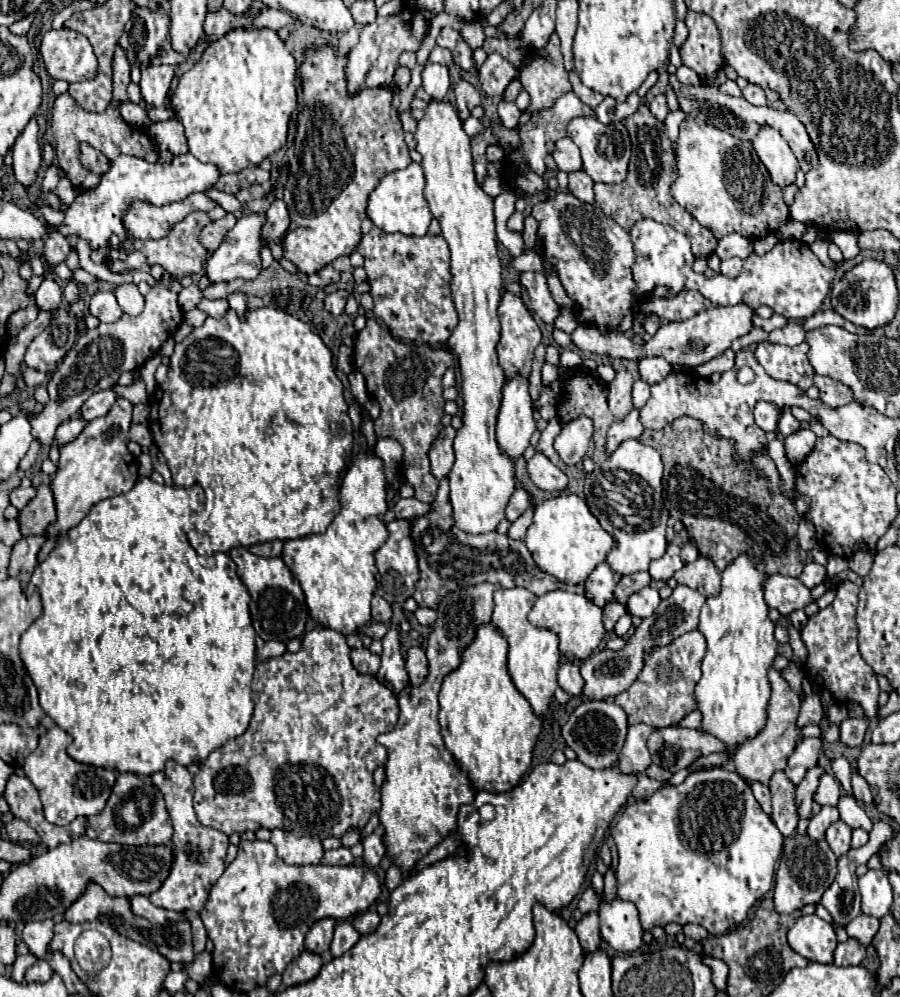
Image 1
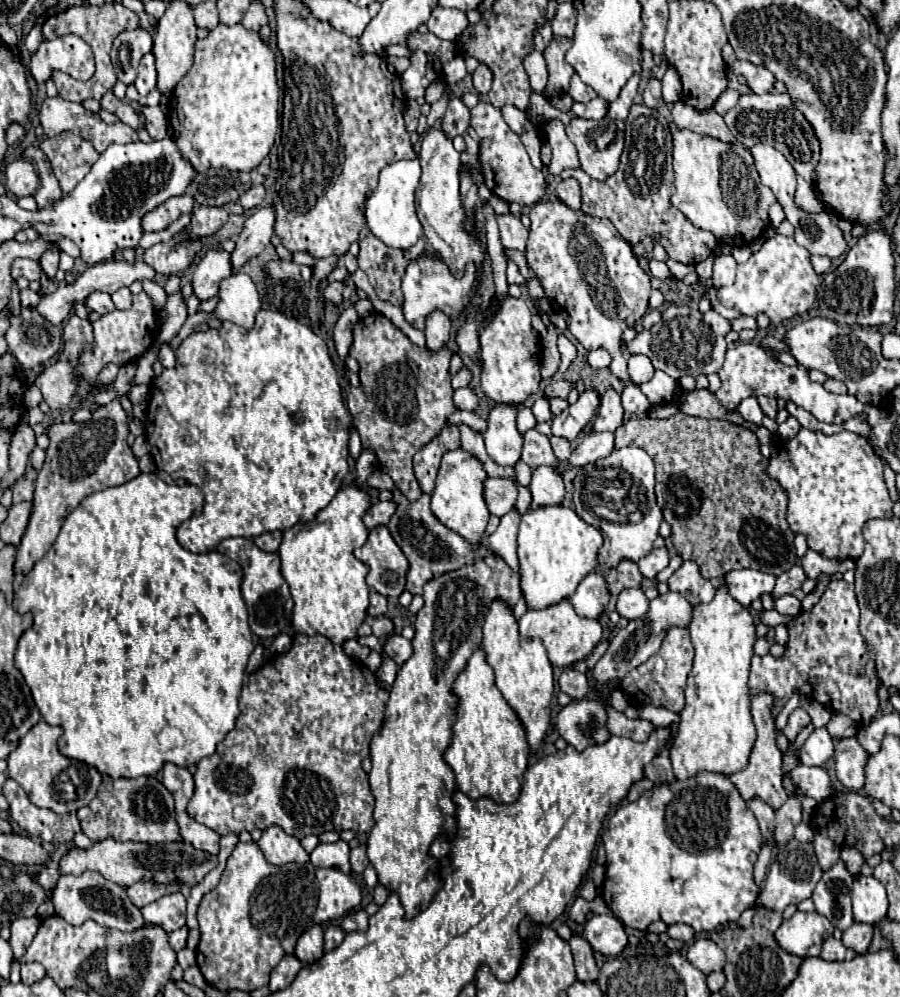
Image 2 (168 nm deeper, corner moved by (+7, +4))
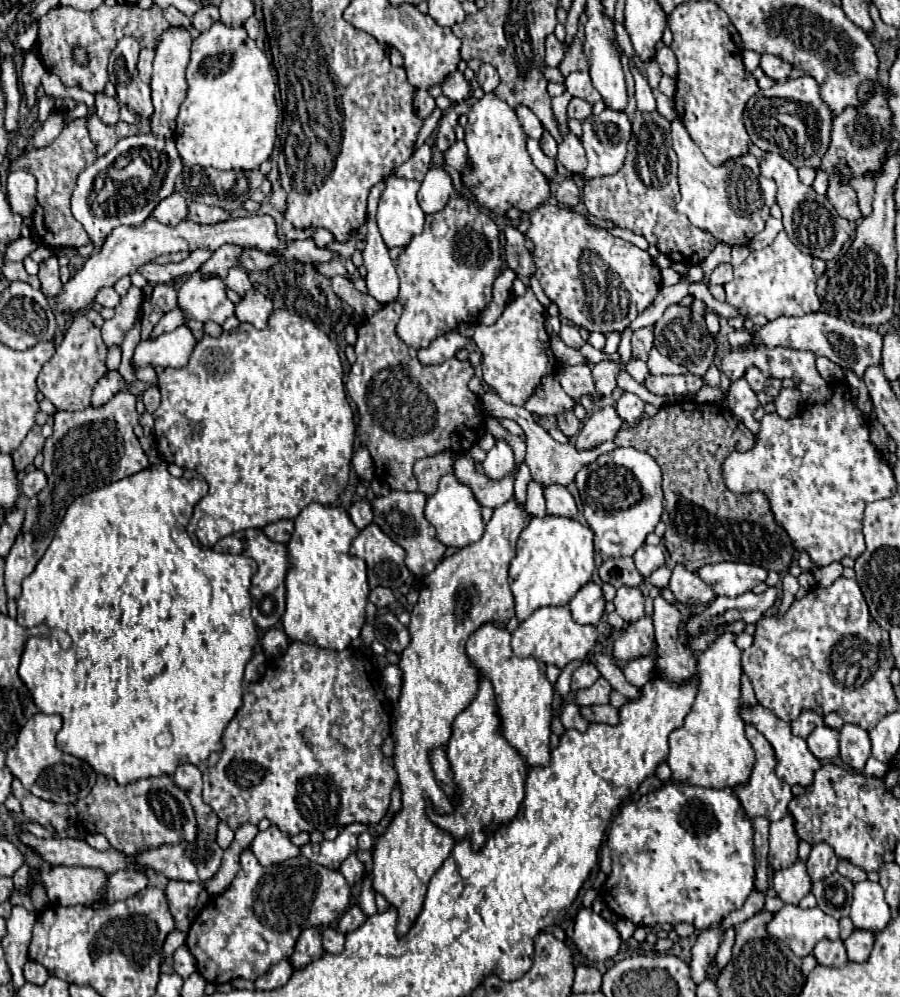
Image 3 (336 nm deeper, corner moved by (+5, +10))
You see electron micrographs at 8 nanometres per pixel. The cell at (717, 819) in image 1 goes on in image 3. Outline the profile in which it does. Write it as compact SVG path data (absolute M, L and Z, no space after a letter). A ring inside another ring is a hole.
M667 782L665 788L621 806L619 814L611 822L607 844L611 848L613 870L601 890L601 900L619 918L633 922L635 926L655 926L661 922L675 926L689 922L697 930L705 930L719 924L729 912L739 910L753 892L753 828L731 788L715 790Z

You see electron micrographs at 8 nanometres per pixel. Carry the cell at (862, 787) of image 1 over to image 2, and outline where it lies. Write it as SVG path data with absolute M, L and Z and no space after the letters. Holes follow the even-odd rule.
M843 738L835 744L835 766L839 782L853 792L861 792L865 784L865 756L867 752L855 738Z

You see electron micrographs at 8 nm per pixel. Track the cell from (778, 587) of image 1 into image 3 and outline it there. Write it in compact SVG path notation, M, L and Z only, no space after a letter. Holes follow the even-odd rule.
M719 562L707 564L695 572L717 596L735 598L743 592L753 590L759 582L765 582L767 570L743 562Z

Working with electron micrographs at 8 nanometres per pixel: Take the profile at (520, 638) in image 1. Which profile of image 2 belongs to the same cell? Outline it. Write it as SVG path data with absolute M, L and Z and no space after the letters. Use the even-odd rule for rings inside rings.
M501 598L493 600L489 614L485 616L481 644L483 650L487 652L487 662L495 670L495 684L509 702L509 706L515 710L519 720L523 722L527 730L529 746L535 752L551 722L549 706L551 706L555 682L553 682L553 666L549 662L547 650L539 638L531 638L531 640L521 638L517 618L513 616L513 608Z

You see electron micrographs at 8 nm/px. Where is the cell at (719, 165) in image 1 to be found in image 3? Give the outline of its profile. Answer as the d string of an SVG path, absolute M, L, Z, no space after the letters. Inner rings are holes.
M679 120L671 122L671 142L679 160L681 200L677 202L677 212L685 214L693 226L713 234L717 242L727 242L729 246L749 244L765 228L771 216L769 208L775 204L775 182L761 176L757 158L745 154L723 166L711 166Z

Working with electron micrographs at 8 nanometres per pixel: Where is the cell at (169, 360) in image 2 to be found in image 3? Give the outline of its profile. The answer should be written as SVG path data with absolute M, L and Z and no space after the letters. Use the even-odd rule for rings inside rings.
M183 324L173 332L167 332L155 340L143 340L133 356L135 366L163 366L183 368L195 348L197 340L193 332Z

